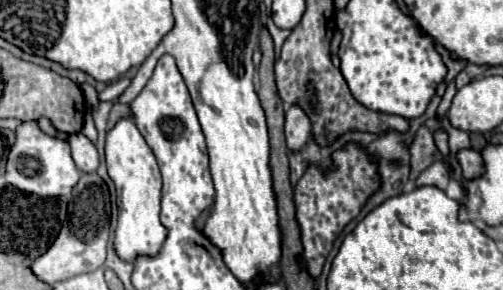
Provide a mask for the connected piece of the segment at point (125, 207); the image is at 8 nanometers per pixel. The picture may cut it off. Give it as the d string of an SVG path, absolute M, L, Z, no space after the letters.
M121 120L113 130L107 132L105 160L111 180L117 190L119 220L115 230L115 252L123 262L135 262L139 256L155 258L163 242L167 240L167 228L159 220L161 208L161 174L157 160L147 146L145 138L133 124L133 120Z

